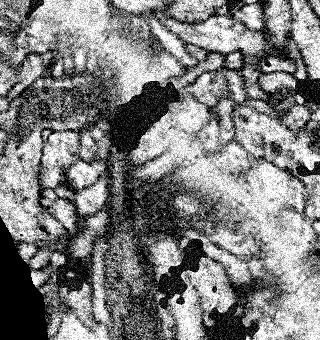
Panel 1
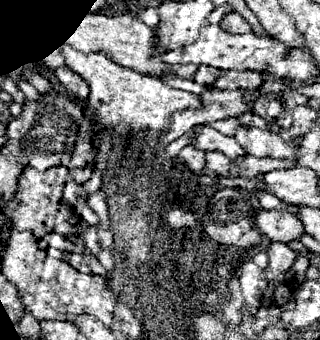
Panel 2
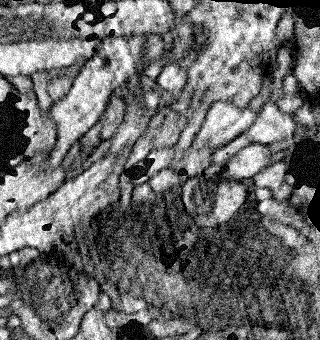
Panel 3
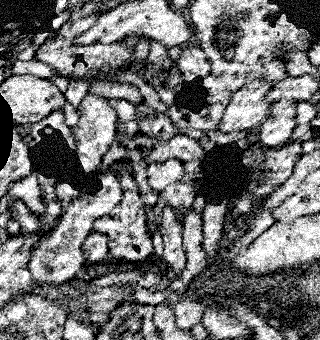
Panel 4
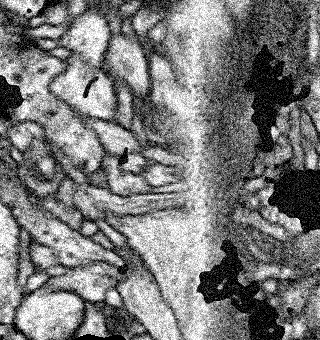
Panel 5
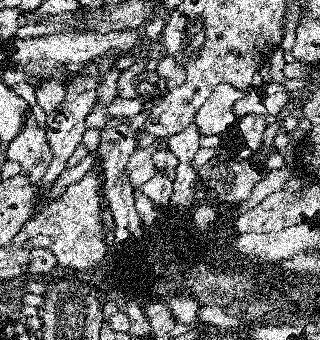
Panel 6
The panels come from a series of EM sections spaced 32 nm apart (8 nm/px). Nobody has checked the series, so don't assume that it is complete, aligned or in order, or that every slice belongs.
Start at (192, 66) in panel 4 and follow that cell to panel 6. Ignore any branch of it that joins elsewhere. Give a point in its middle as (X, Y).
(168, 70)

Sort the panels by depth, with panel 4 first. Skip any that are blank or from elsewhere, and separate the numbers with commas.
4, 1, 6, 5, 2, 3

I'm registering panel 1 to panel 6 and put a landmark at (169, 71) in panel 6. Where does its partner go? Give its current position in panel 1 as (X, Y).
(299, 118)

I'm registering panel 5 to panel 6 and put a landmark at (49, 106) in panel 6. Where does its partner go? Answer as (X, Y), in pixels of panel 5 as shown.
(54, 261)

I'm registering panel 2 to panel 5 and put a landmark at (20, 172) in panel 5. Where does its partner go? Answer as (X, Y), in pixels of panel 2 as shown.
(290, 86)

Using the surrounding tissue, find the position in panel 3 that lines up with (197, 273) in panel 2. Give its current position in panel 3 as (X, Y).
(243, 253)

